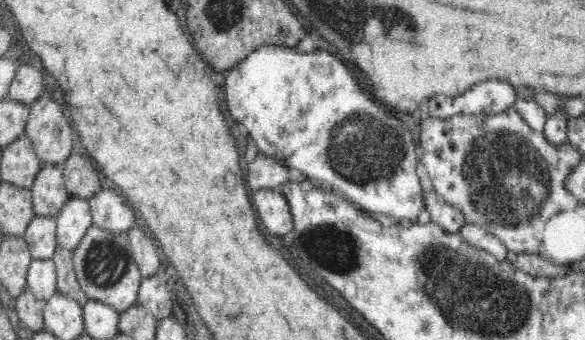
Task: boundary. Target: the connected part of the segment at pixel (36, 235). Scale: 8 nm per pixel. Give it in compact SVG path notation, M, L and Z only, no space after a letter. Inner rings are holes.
M38 216L28 224L23 239L28 245L34 260L52 259L57 247L57 219L49 216Z

